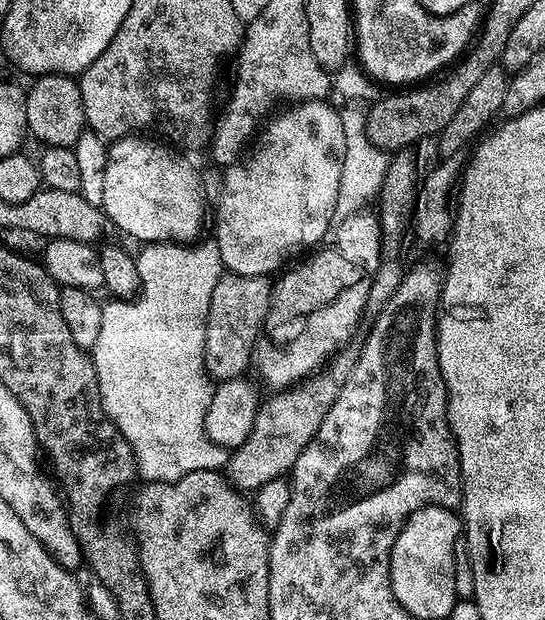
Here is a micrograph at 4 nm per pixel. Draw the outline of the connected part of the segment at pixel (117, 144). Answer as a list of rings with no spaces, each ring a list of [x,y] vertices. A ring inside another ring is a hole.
[[[126,137],[110,142],[108,148],[109,160],[107,161],[107,169],[105,170],[107,173],[107,189],[105,190],[105,202],[103,204],[106,220],[110,224],[114,223],[123,234],[130,235],[133,239],[142,239],[140,242],[145,245],[151,243],[168,243],[170,241],[196,240],[198,238],[197,233],[201,229],[201,222],[205,219],[205,203],[201,200],[201,179],[197,176],[196,169],[183,156],[176,155],[173,152],[176,150],[172,146],[166,145],[164,142],[158,141],[153,137]]]

